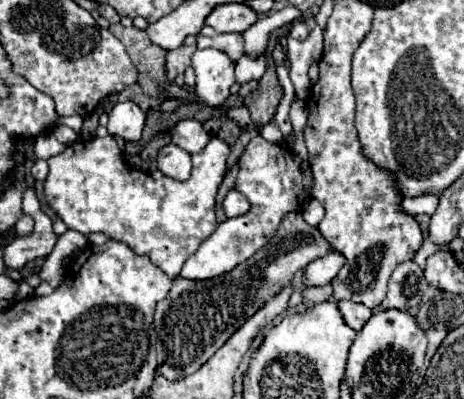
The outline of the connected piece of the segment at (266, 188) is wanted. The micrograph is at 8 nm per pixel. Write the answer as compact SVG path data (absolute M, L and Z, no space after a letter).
M256 135L240 157L236 189L248 197L250 211L220 223L218 229L184 263L180 277L212 279L216 275L232 271L236 265L252 257L260 247L264 247L270 237L276 235L280 219L286 213L302 209L302 205L308 199L308 193L304 193L304 187L302 187L302 169L296 165L292 151L276 143L268 143L262 135Z

